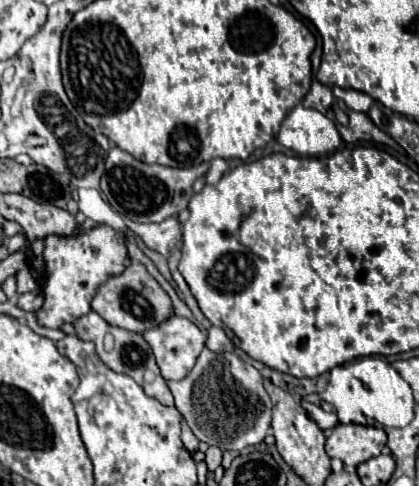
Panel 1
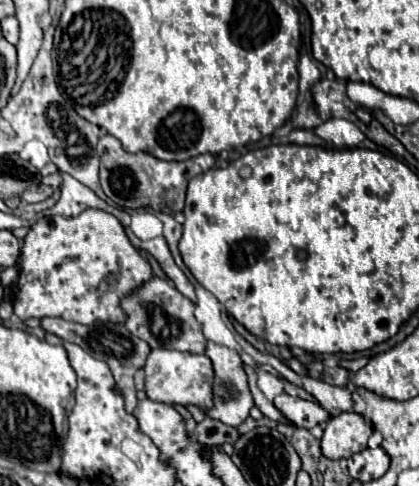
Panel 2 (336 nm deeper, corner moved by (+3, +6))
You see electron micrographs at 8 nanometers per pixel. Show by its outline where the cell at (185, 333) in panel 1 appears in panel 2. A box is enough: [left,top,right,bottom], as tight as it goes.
[145,349,213,411]

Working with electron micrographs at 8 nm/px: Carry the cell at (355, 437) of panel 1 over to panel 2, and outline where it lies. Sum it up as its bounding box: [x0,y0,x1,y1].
[321,411,373,459]

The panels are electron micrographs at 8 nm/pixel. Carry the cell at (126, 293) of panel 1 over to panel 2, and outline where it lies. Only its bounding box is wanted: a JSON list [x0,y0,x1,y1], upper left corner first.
[121,277,205,353]

